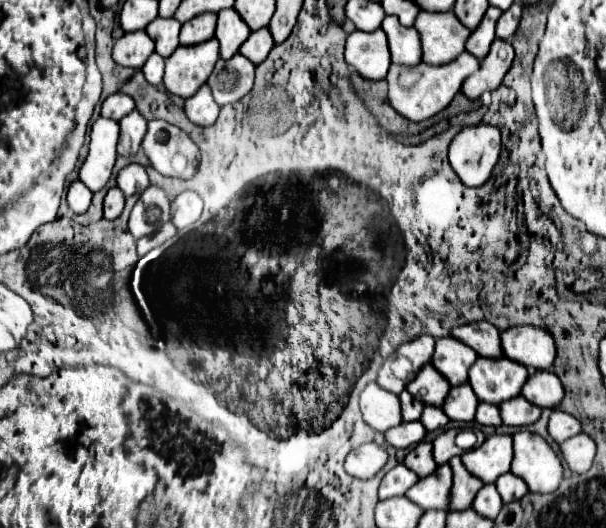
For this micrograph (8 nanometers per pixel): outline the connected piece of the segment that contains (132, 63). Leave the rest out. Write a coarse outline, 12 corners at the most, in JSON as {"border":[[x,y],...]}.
{"border":[[147,32],[123,34],[113,48],[119,66],[141,68],[153,54]]}

